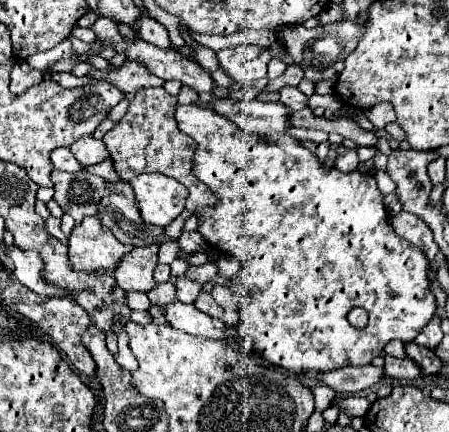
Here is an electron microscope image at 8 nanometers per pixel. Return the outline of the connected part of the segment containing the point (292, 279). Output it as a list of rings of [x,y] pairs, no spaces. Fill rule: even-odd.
[[[197,104],[177,106],[175,120],[179,124],[179,130],[189,134],[197,142],[195,166],[193,166],[195,176],[203,184],[207,184],[211,188],[211,192],[217,196],[215,206],[195,212],[203,220],[201,226],[197,228],[197,232],[201,232],[205,236],[205,240],[212,248],[215,247],[221,254],[237,256],[245,264],[245,270],[239,272],[237,278],[233,278],[233,286],[231,286],[231,290],[241,296],[241,310],[239,310],[241,320],[237,324],[239,348],[243,348],[245,352],[257,352],[257,354],[265,356],[265,360],[269,360],[271,364],[283,366],[289,372],[299,374],[305,370],[329,372],[329,370],[337,370],[343,366],[371,364],[371,360],[383,352],[383,348],[389,340],[399,338],[403,342],[411,342],[417,338],[419,330],[433,318],[433,292],[429,290],[429,260],[417,246],[411,246],[411,242],[399,238],[395,234],[395,230],[391,230],[391,224],[389,224],[389,218],[387,218],[385,206],[383,206],[383,194],[379,192],[377,182],[371,174],[361,174],[361,172],[343,174],[335,168],[325,166],[323,162],[319,162],[319,158],[309,148],[301,146],[299,140],[291,138],[289,134],[271,134],[271,136],[247,134],[245,130],[239,130],[239,126],[235,126],[235,122],[227,122],[227,118],[223,118],[221,114],[215,114],[213,110],[201,108]],[[353,306],[361,306],[367,310],[369,322],[365,328],[353,328],[347,322],[347,312]]]

